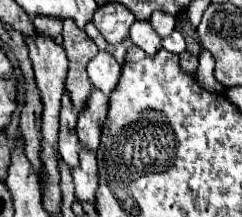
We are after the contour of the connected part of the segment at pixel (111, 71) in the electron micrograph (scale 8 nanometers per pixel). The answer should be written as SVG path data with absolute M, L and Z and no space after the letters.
M98 52L88 64L88 78L96 90L110 96L120 80L120 66L110 52Z

